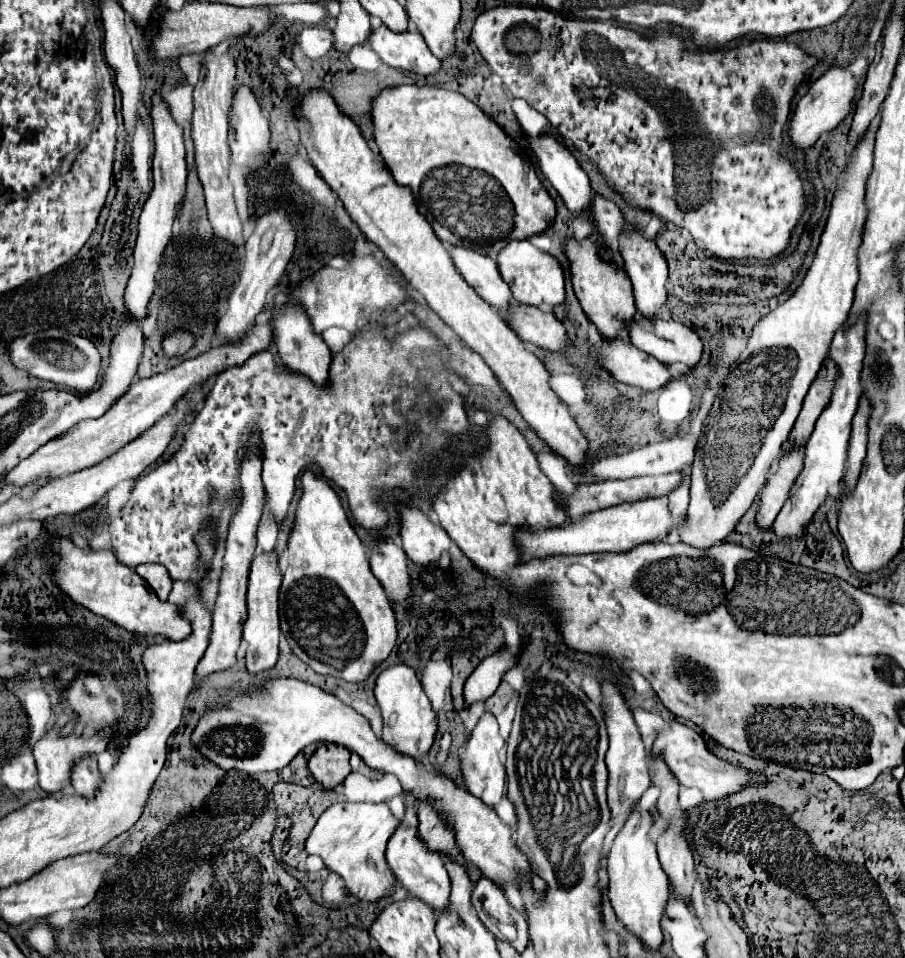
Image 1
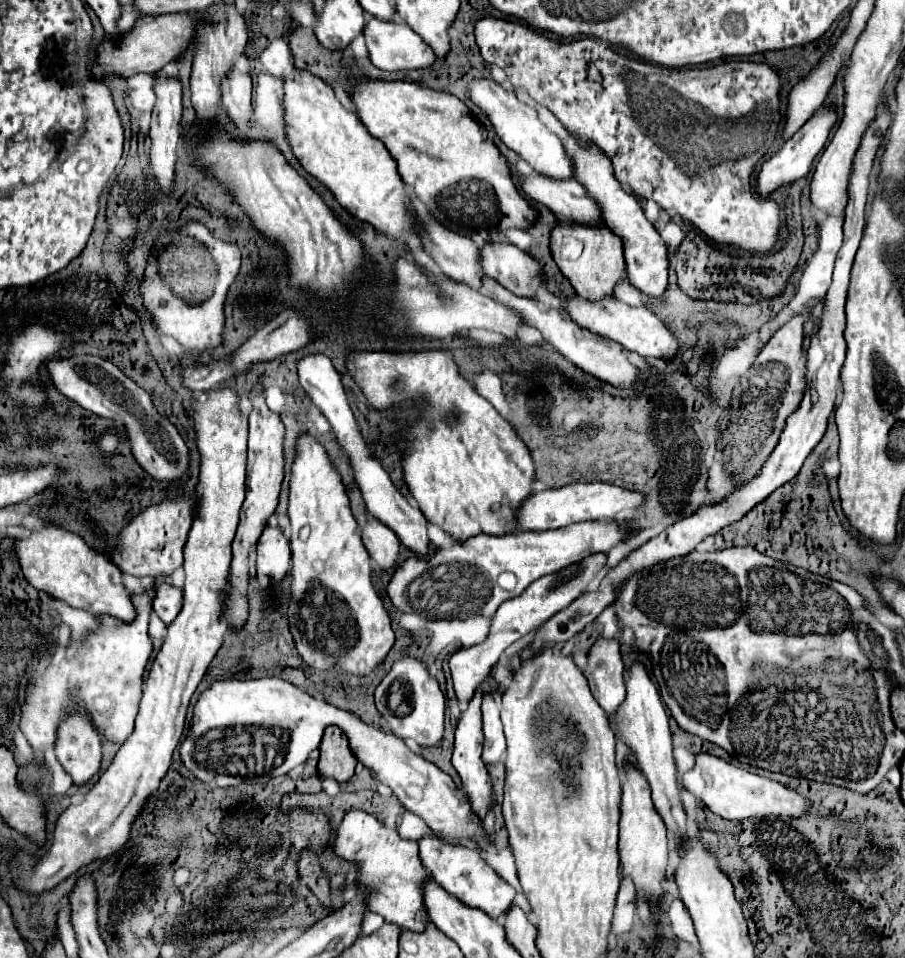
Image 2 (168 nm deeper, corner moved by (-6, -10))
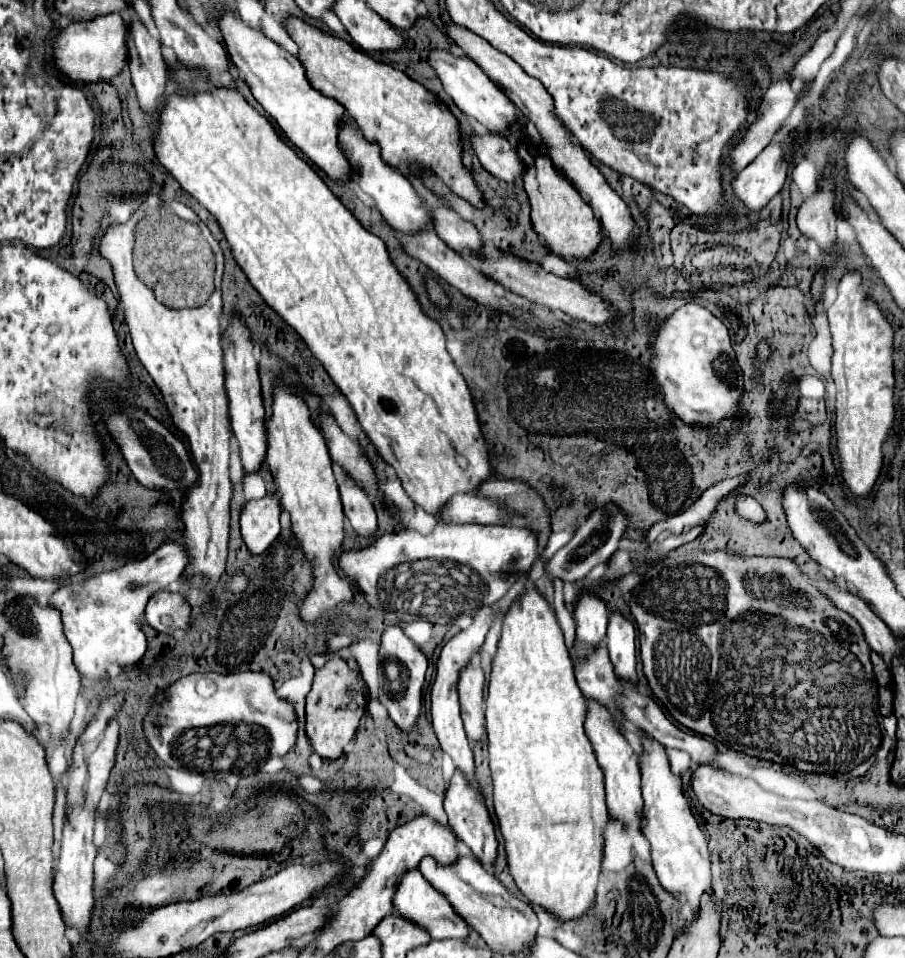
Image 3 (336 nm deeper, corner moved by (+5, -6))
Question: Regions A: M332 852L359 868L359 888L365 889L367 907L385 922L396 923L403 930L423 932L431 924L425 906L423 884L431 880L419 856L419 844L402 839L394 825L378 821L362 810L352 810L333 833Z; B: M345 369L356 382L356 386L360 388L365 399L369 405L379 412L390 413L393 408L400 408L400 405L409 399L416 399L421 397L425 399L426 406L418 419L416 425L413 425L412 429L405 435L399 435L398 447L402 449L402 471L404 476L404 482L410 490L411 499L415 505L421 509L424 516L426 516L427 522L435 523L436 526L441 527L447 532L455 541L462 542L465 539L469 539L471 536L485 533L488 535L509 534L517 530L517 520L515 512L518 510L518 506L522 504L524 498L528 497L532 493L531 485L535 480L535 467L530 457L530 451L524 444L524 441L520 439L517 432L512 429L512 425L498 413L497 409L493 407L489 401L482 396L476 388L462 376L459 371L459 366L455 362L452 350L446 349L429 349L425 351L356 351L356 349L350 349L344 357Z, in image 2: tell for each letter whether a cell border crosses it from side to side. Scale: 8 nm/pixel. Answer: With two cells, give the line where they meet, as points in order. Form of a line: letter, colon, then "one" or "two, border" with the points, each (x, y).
A: one
B: one

